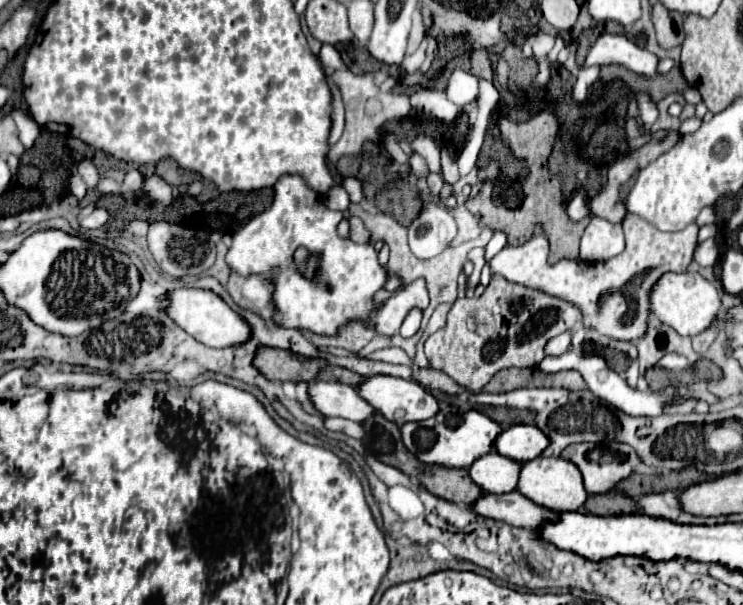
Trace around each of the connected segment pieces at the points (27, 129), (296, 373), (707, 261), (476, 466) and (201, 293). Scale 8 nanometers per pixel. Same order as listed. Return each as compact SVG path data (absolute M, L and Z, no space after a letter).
M13 111L11 113L13 117L15 117L15 121L17 121L17 125L19 125L19 133L21 133L21 143L25 145L25 149L29 149L29 147L33 147L33 143L35 143L35 139L39 137L39 127L37 127L37 123L27 115L27 113L23 113L23 111Z
M259 347L255 351L253 365L269 381L315 381L319 369L327 363L323 359L309 359L293 355L291 351Z
M707 239L707 241L699 243L699 247L695 251L695 261L701 267L715 265L715 261L717 261L717 247L715 247L715 241L713 239Z
M495 451L479 457L467 469L471 481L481 487L485 493L509 493L517 487L517 471L521 463L513 463L513 459L505 459Z
M175 289L169 293L169 305L165 307L165 313L181 327L185 329L193 339L201 341L209 347L231 347L241 345L249 339L251 329L245 319L241 319L219 295L205 289Z

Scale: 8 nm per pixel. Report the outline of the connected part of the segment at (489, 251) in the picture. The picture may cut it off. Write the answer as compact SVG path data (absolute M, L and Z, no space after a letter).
M497 231L497 233L493 235L493 239L491 239L491 241L487 243L487 247L485 247L485 257L487 257L487 259L495 257L505 245L507 245L507 237L505 237L501 231Z

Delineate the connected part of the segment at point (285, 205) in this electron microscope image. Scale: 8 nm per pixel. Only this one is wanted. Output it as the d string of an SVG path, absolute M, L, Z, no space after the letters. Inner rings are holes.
M283 175L275 183L273 205L253 217L233 235L233 245L227 253L227 265L243 275L271 275L279 267L279 277L275 279L273 321L289 329L307 329L317 335L335 335L341 327L351 321L359 321L379 335L391 337L399 333L411 309L421 309L429 305L429 293L425 279L419 277L405 289L393 293L387 301L375 303L375 291L384 285L385 270L378 262L378 252L373 245L357 245L351 239L337 235L337 225L343 219L341 211L327 209L321 195L309 191L301 175ZM297 247L305 247L311 255L319 257L319 265L313 277L301 275L291 267L291 255Z

